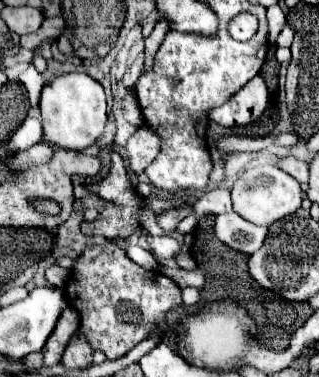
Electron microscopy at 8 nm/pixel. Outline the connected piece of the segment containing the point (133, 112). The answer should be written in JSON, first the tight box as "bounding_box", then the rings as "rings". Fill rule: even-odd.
{"bounding_box":[123,88,143,126],"rings":[[[127,88],[127,96],[123,98],[123,114],[125,114],[125,120],[133,126],[141,126],[143,124],[143,118],[141,118],[141,110],[137,106],[137,98],[131,94],[131,90]]]}

